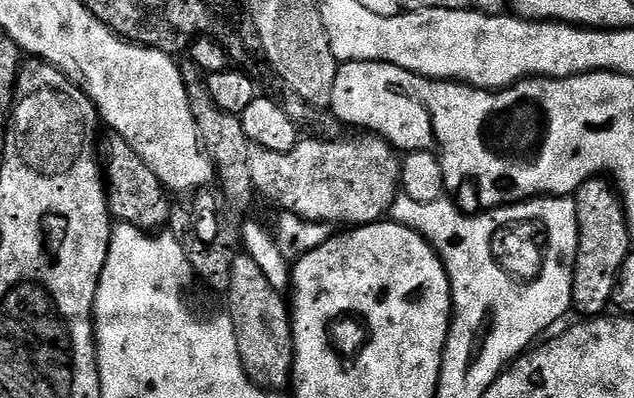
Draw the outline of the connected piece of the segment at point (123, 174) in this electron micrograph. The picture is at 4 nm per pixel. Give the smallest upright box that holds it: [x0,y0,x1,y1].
[104,134,172,230]

